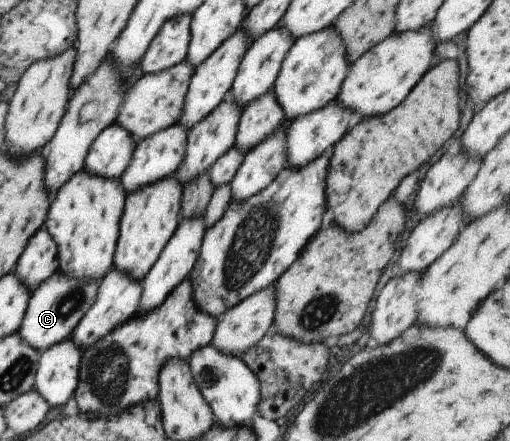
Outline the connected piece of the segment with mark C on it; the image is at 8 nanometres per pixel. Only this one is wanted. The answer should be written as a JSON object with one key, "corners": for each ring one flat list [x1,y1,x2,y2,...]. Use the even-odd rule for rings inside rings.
{"corners":[[55,271,30,292,27,308,17,330,21,340,29,343,29,346,38,352,42,352,56,342,65,338,69,339,75,325,81,320,86,310,91,308,99,283,100,280,93,277,76,279,69,273]]}

